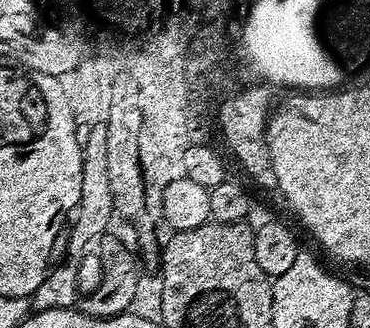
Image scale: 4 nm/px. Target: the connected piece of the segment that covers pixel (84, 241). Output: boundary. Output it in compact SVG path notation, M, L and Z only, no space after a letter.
M104 125L90 127L86 131L85 137L81 142L83 148L83 159L81 160L81 196L77 200L73 217L69 222L69 233L67 238L67 262L63 262L59 267L56 265L54 269L48 273L47 278L41 284L41 288L37 288L37 292L31 295L32 311L38 312L40 310L69 310L78 303L81 297L81 289L79 290L79 266L78 262L82 260L87 254L87 249L94 247L99 239L104 234L112 229L113 221L116 217L114 208L112 189L109 188L108 179L108 152L106 140L106 128Z

